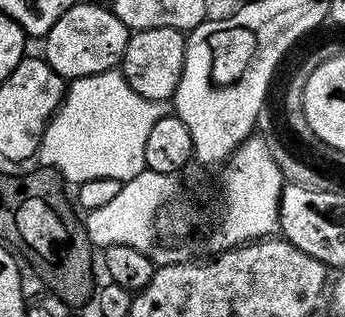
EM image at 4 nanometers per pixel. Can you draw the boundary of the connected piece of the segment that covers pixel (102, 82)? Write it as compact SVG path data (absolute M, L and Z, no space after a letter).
M120 70L91 74L68 85L65 99L49 120L41 139L39 160L76 186L91 178L127 181L146 171L143 150L155 122L167 114L162 101L135 94Z

